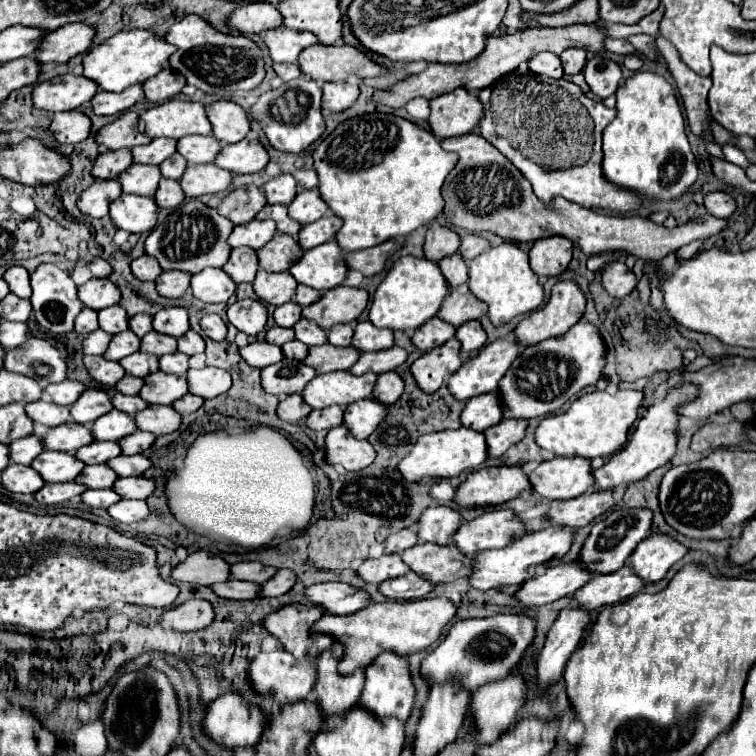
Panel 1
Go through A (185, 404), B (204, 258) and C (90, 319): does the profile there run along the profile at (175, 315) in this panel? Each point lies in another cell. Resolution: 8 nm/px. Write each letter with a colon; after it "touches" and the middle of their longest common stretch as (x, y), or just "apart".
A: apart
B: apart
C: apart

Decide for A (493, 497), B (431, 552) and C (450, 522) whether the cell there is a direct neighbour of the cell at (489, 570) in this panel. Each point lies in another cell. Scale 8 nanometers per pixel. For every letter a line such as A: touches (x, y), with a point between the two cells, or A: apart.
A: apart
B: touches (469, 566)
C: apart

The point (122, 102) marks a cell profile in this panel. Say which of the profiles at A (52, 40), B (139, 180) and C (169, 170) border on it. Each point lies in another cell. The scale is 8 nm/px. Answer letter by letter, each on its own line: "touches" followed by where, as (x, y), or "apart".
A: apart
B: apart
C: apart

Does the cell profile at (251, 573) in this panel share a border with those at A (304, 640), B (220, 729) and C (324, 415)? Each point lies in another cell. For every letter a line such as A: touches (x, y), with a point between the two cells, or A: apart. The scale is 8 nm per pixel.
A: apart
B: apart
C: apart

